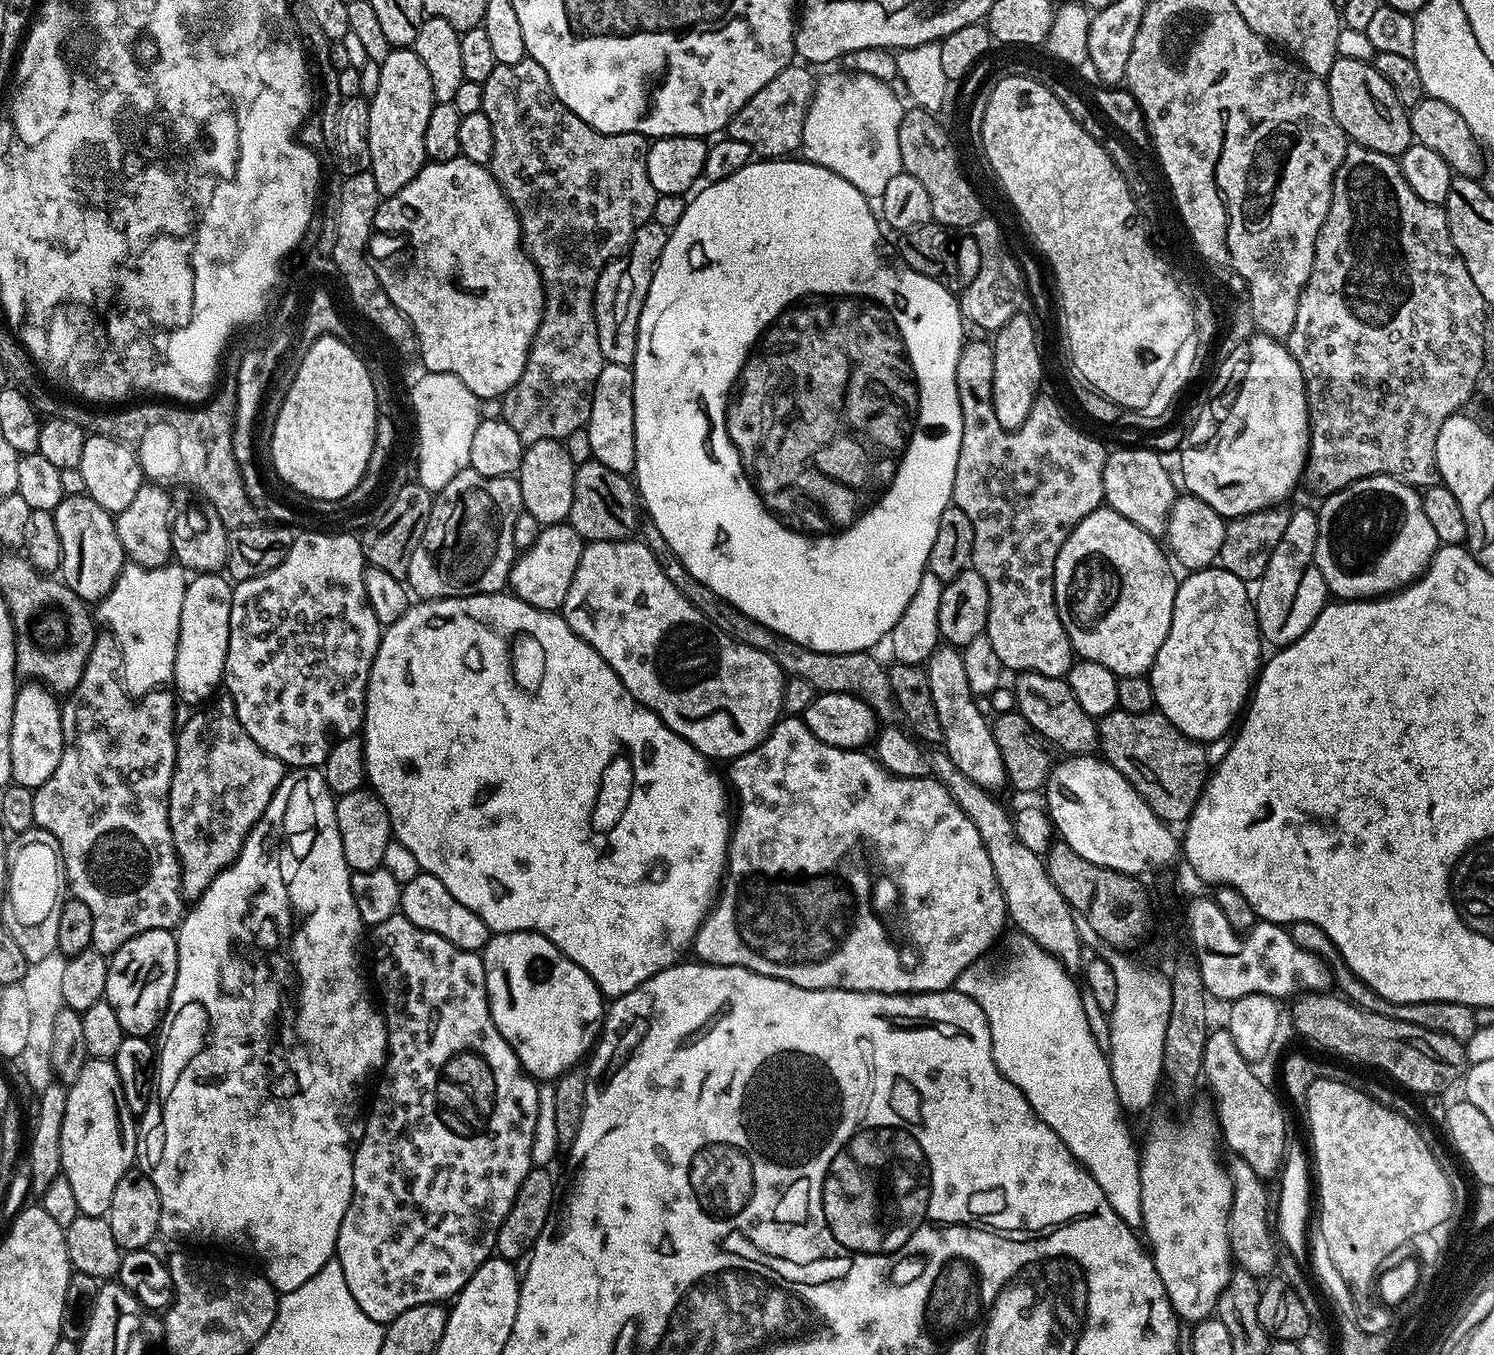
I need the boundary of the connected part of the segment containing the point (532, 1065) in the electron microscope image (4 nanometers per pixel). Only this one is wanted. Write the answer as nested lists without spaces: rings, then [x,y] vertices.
[[[497,932],[489,935],[482,959],[494,1026],[498,1026],[502,1038],[510,1042],[529,1076],[540,1082],[555,1081],[563,1072],[577,1067],[593,1051],[606,1015],[605,997],[590,974],[586,974],[582,966],[570,962],[554,942],[537,932]]]

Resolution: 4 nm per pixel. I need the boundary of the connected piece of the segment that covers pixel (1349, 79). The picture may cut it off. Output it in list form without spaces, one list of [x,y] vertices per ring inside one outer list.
[[[1339,57],[1334,66],[1330,66],[1326,77],[1328,85],[1328,97],[1330,98],[1330,110],[1334,110],[1334,118],[1338,126],[1342,126],[1345,136],[1353,145],[1369,148],[1378,154],[1398,158],[1414,142],[1412,139],[1412,127],[1408,121],[1408,112],[1406,111],[1400,99],[1390,90],[1390,84],[1382,74],[1369,61],[1358,61],[1350,57]]]

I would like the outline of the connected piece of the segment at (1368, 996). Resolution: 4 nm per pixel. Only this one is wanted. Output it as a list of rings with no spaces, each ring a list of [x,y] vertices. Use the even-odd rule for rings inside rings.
[[[1297,922],[1290,928],[1292,937],[1297,946],[1302,950],[1306,950],[1310,954],[1314,954],[1321,962],[1323,962],[1328,971],[1332,973],[1335,987],[1342,993],[1344,999],[1349,1000],[1352,1004],[1356,1004],[1359,1008],[1364,1008],[1368,1012],[1374,1014],[1382,1014],[1386,1018],[1394,1018],[1398,1022],[1410,1022],[1422,1026],[1426,1030],[1434,1030],[1446,1034],[1450,1038],[1466,1042],[1475,1034],[1477,1030],[1474,1022],[1474,1014],[1471,1008],[1467,1008],[1465,1004],[1458,1002],[1418,1002],[1417,1004],[1395,1004],[1386,998],[1382,998],[1374,990],[1370,990],[1366,986],[1366,982],[1362,982],[1357,978],[1351,970],[1346,966],[1346,962],[1342,958],[1342,954],[1338,954],[1338,950],[1334,946],[1334,942],[1330,942],[1330,938],[1326,934],[1326,930],[1322,930],[1318,926],[1314,926],[1314,922]]]

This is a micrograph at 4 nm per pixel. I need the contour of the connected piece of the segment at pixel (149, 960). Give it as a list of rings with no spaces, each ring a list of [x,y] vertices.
[[[166,928],[146,930],[111,953],[104,999],[114,1006],[114,1014],[118,1014],[125,1034],[151,1037],[161,1027],[177,974],[178,946],[175,935]]]

